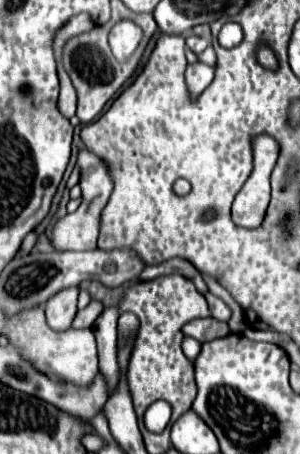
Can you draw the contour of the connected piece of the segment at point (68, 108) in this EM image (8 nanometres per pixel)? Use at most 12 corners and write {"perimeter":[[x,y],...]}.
{"perimeter":[[58,66],[60,98],[58,110],[72,118],[76,110],[76,90],[70,76]]}

